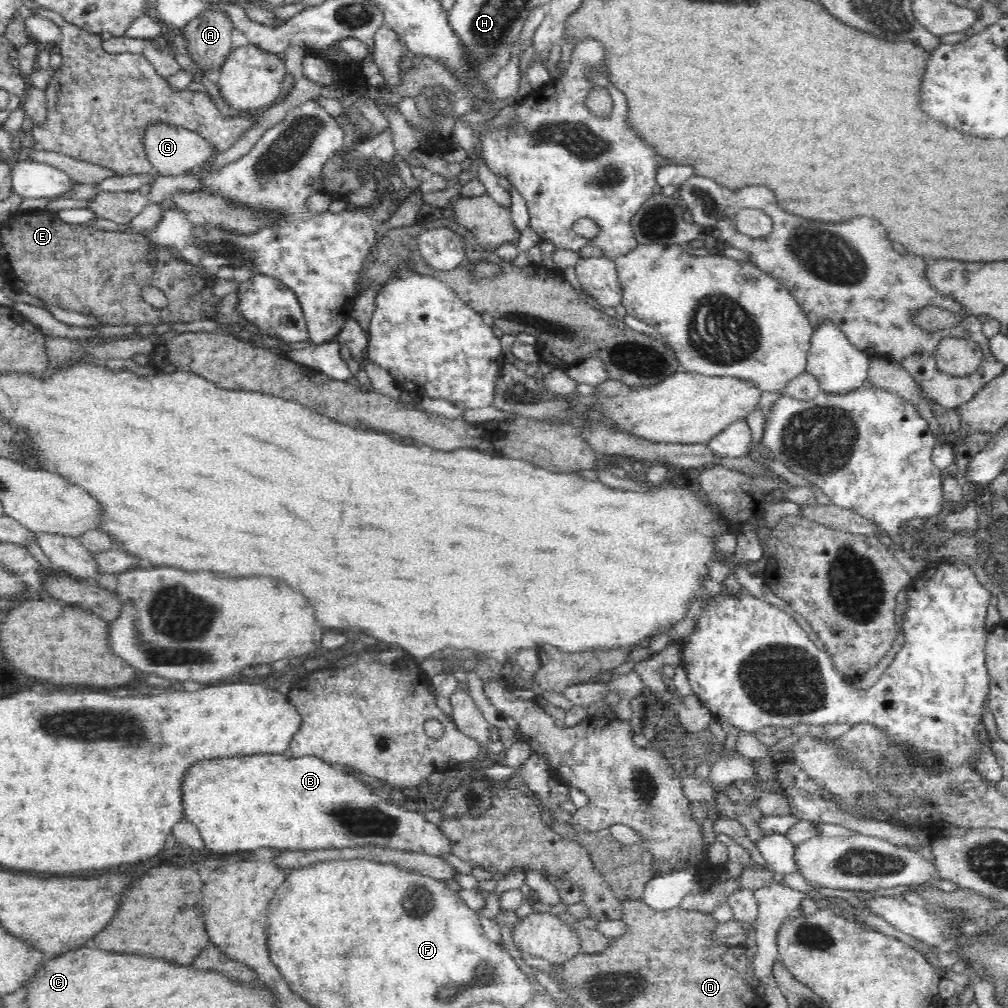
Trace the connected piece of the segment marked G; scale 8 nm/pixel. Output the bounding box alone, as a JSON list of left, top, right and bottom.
[142,122,215,176]

